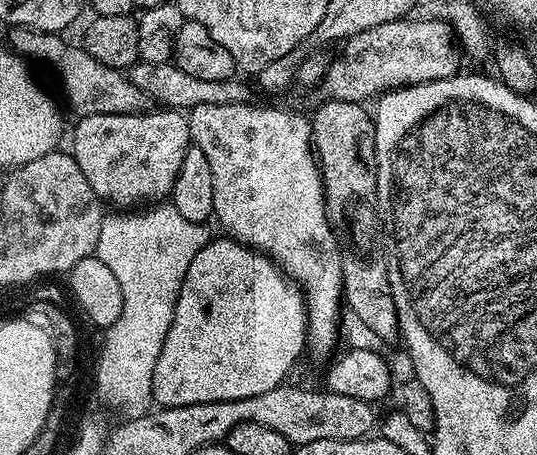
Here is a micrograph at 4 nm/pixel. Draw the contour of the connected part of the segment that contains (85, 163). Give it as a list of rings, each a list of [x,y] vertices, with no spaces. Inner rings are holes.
[[[154,108],[148,114],[88,116],[75,123],[74,159],[103,203],[111,202],[114,208],[138,208],[173,195],[184,152],[192,145],[190,119],[183,111]]]

